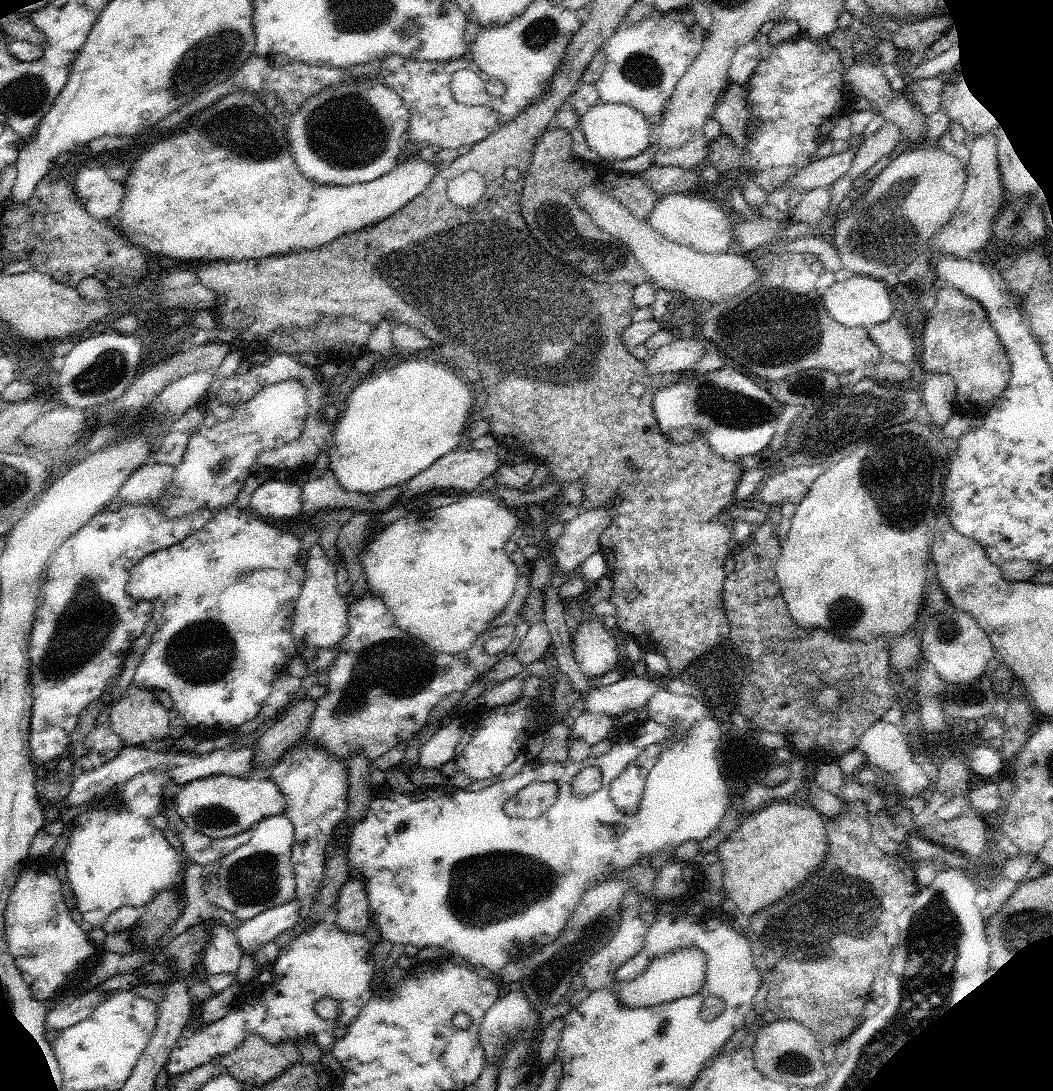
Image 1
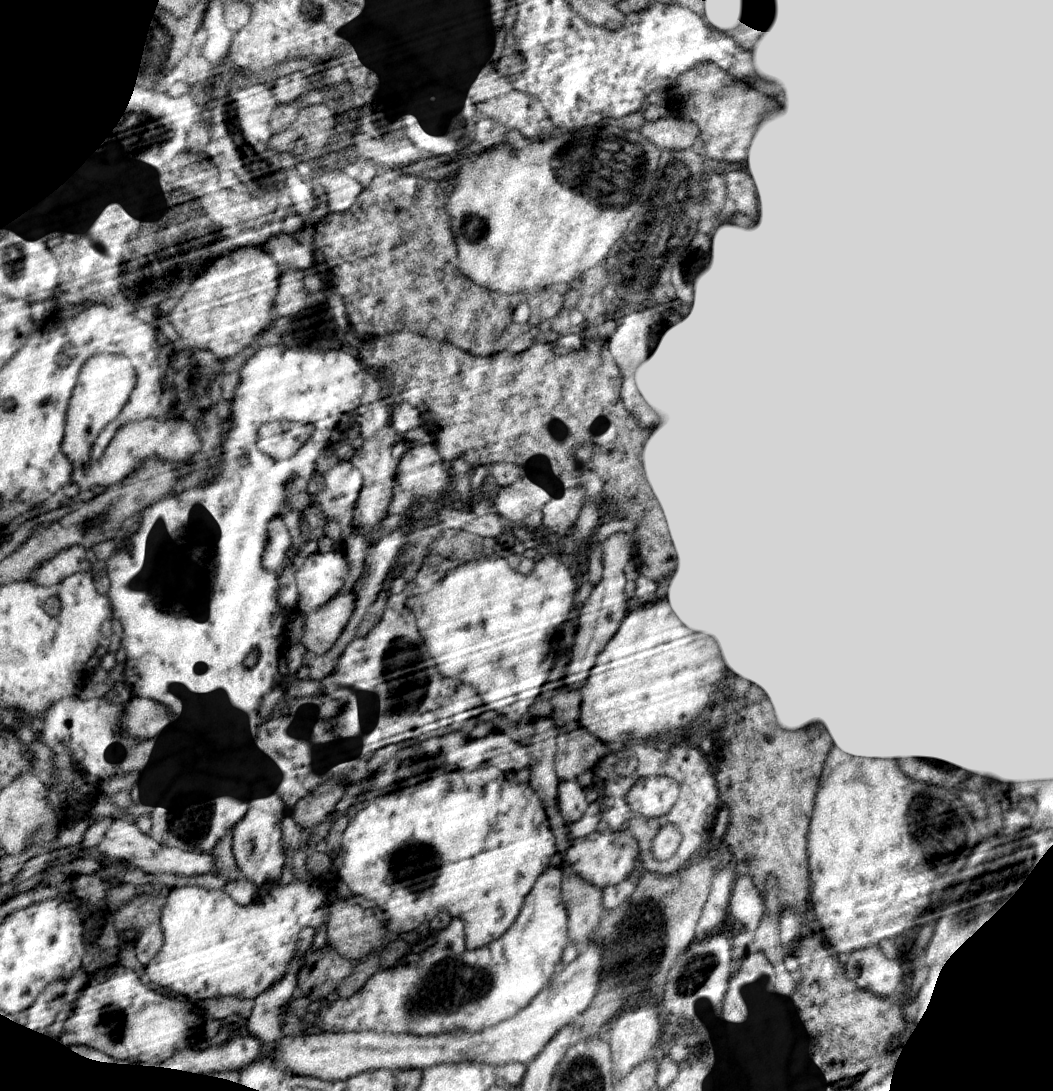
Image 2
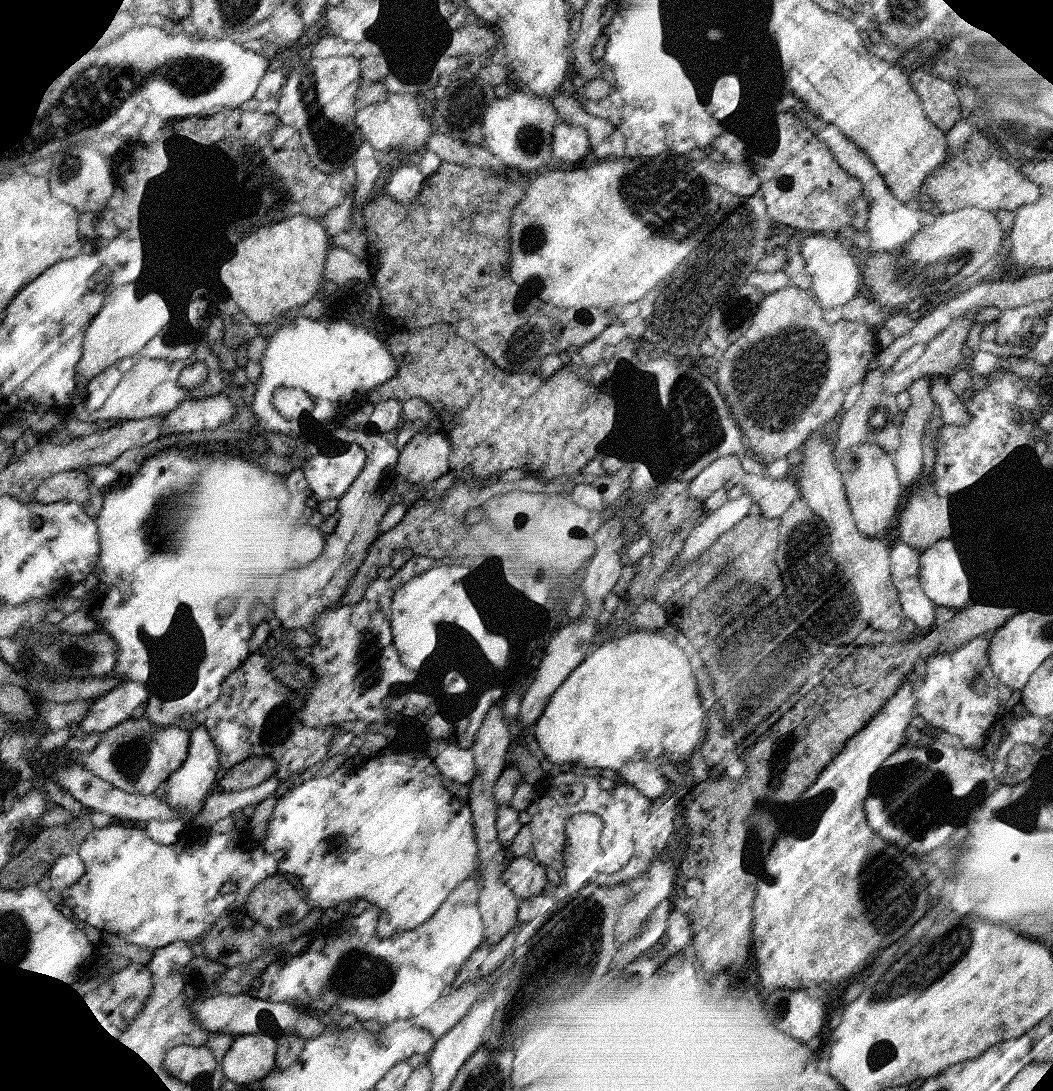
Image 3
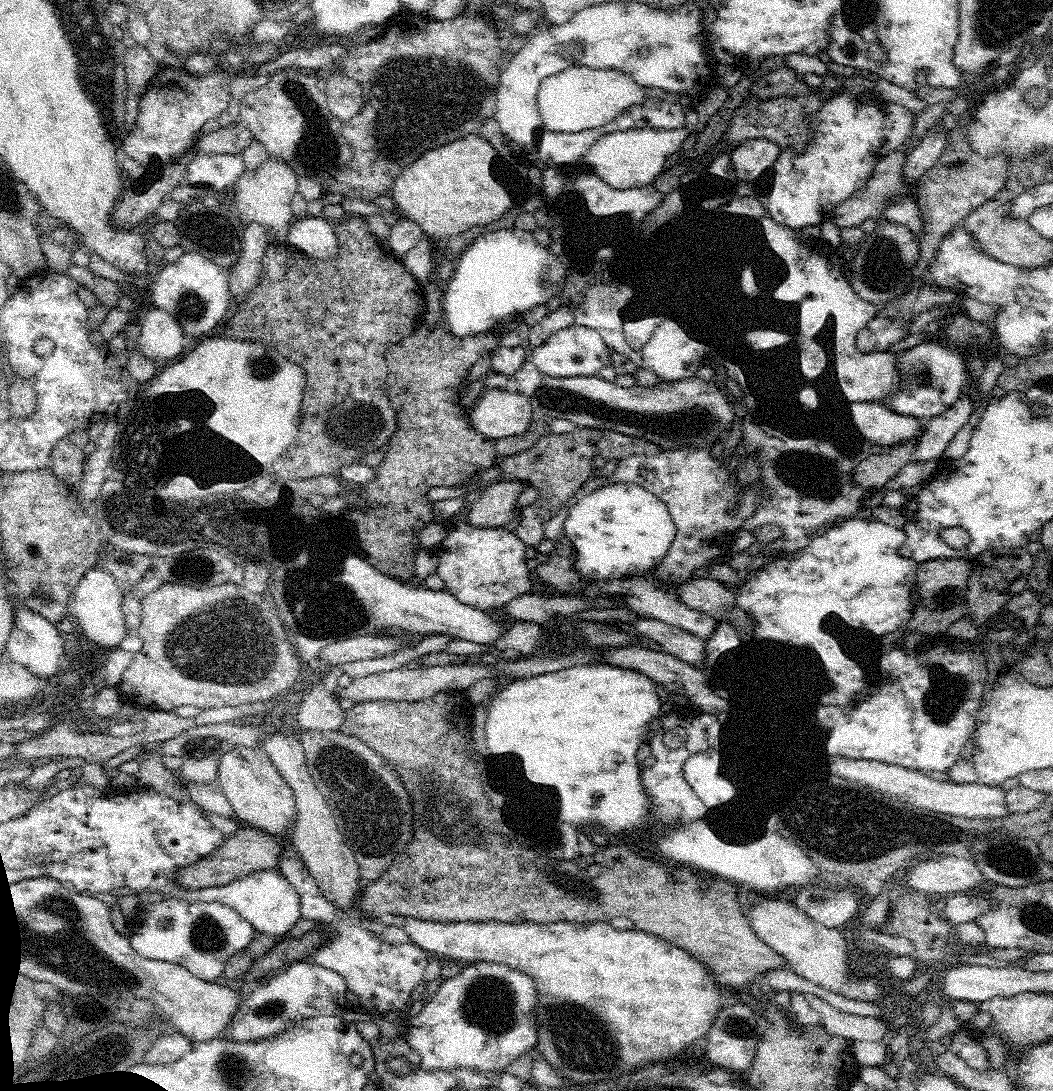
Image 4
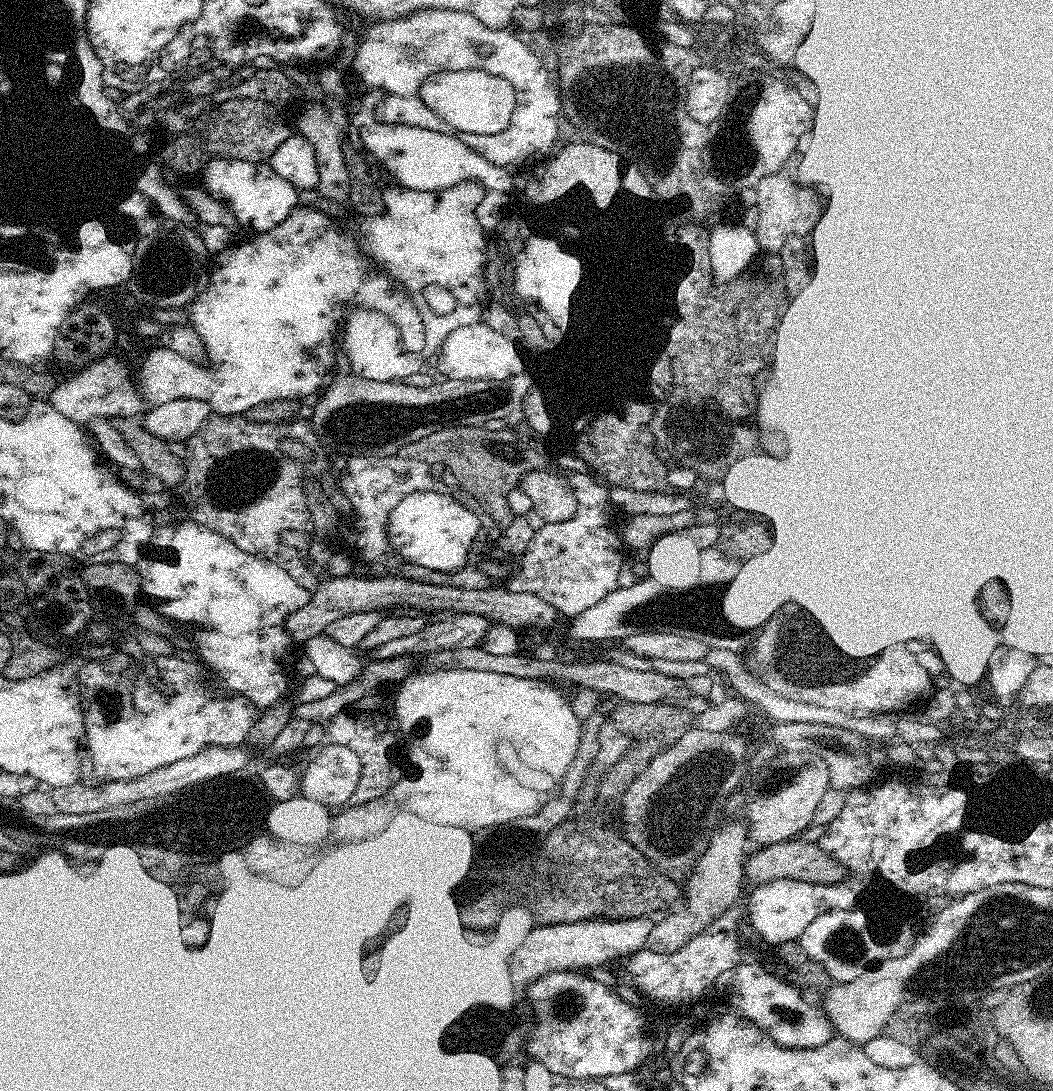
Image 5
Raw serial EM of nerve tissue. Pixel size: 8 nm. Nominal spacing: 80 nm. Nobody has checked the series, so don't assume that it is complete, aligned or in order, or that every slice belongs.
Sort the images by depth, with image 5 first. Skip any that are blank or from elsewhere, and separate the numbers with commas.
5, 4, 3, 2, 1

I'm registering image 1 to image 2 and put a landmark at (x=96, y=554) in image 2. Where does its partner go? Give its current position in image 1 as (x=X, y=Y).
(x=510, y=976)

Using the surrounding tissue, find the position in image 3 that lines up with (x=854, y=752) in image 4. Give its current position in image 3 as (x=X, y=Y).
(x=468, y=942)

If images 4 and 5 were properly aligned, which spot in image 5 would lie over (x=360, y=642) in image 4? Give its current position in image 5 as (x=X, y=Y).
(x=692, y=642)

